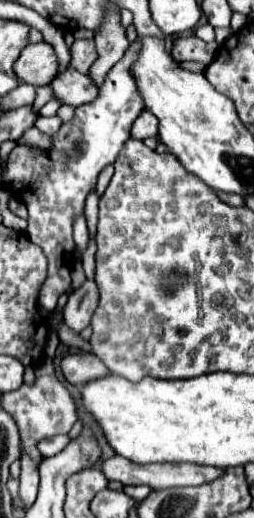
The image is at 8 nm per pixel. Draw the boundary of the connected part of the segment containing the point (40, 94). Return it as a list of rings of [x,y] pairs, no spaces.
[[[49,85],[37,87],[36,92],[36,98],[32,107],[35,113],[39,115],[41,107],[43,107],[43,105],[52,98],[53,92]]]

